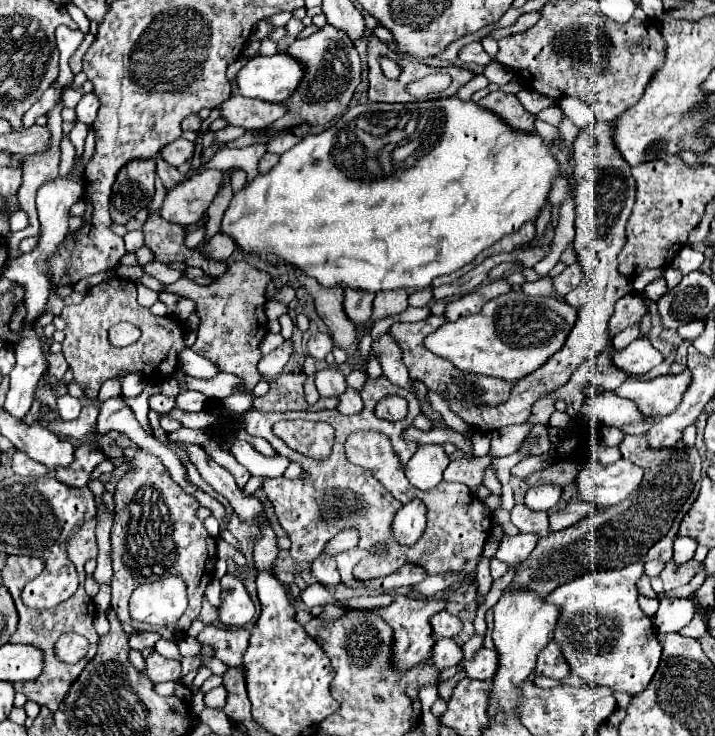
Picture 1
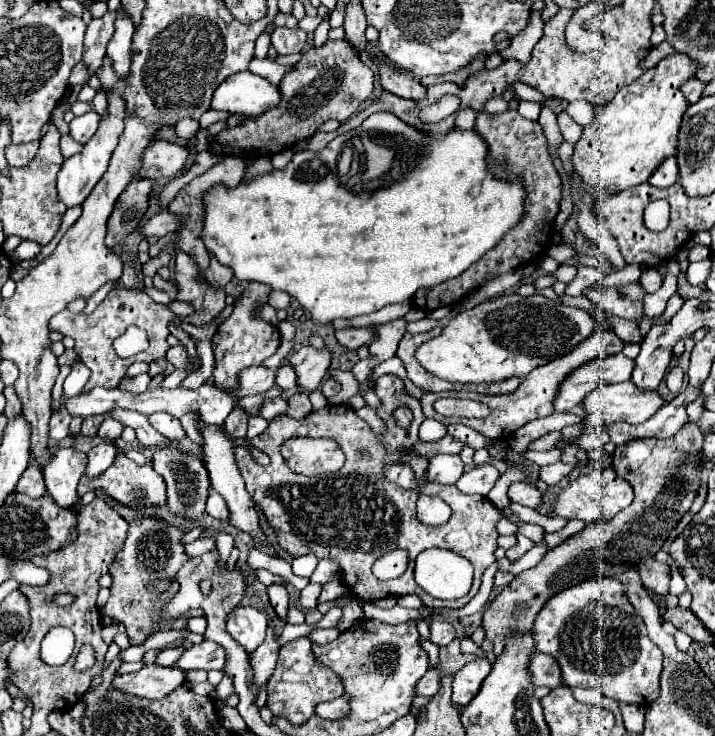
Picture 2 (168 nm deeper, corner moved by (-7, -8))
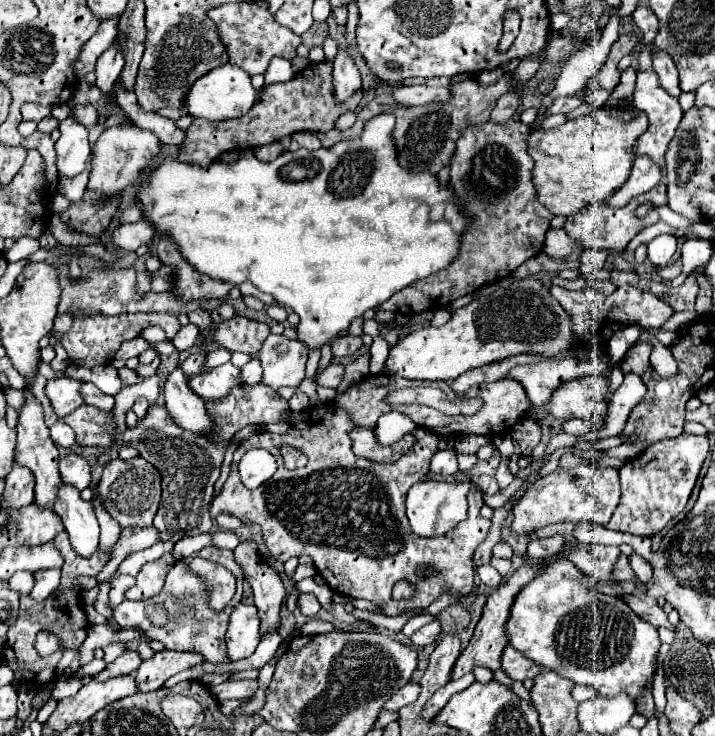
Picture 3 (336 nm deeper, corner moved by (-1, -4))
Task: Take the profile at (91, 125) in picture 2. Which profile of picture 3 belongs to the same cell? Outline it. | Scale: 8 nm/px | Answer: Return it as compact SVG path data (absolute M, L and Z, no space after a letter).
M74 116L60 122L60 138L56 142L56 164L62 176L76 176L86 168L90 156L88 130Z

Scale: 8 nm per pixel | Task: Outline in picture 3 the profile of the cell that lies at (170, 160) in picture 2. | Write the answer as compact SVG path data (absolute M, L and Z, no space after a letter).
M138 126L106 128L92 152L92 172L88 188L110 198L120 190L124 190L126 186L134 184L140 172L146 168L146 164L150 164L158 154L160 154L160 140L154 136L154 132L140 130Z

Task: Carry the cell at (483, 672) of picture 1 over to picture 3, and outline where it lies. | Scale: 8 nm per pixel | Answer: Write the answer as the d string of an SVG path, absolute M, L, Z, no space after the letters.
M468 672L468 674L466 674L464 678L460 678L460 680L450 680L444 688L440 688L440 690L426 702L422 716L428 718L428 720L432 720L432 718L446 706L446 702L448 702L456 692L468 688L472 682L474 682L474 674L472 674L472 672Z

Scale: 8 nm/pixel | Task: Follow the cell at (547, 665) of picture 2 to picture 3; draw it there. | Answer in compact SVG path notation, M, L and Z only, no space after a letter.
M512 646L504 648L502 654L502 670L512 678L512 680L528 680L528 678L536 678L542 668L538 664L532 664L532 660L528 660L526 656L520 656L520 652L516 652Z

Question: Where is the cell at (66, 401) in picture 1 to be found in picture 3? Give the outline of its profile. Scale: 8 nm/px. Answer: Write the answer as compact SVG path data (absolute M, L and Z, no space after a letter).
M60 420L50 428L50 434L52 434L54 444L62 446L62 448L70 448L76 442L76 434L72 432L72 428L68 428L68 424L64 424Z

